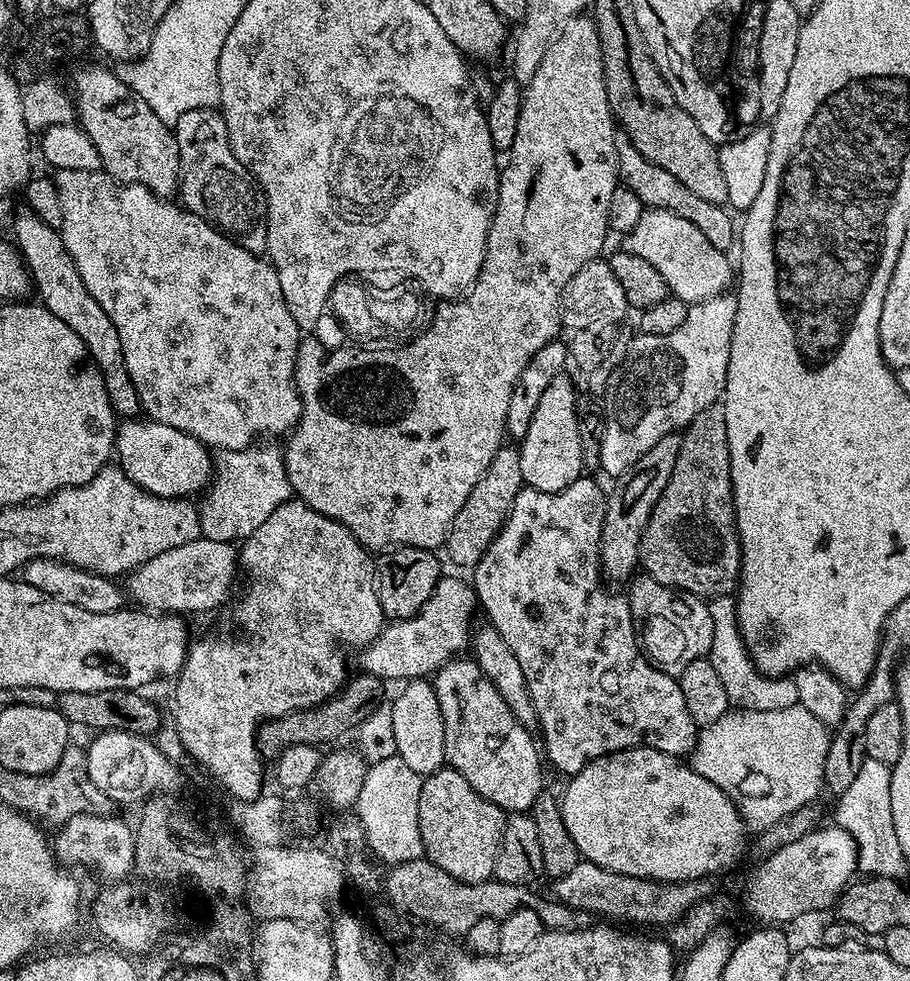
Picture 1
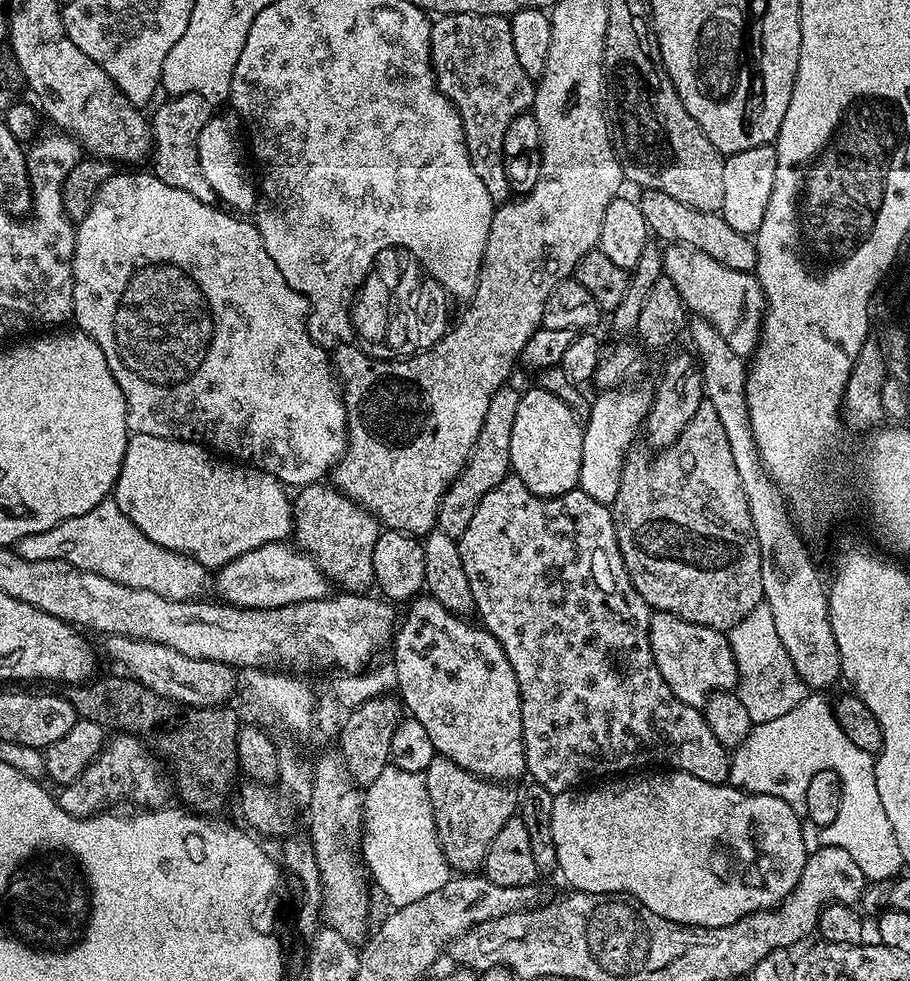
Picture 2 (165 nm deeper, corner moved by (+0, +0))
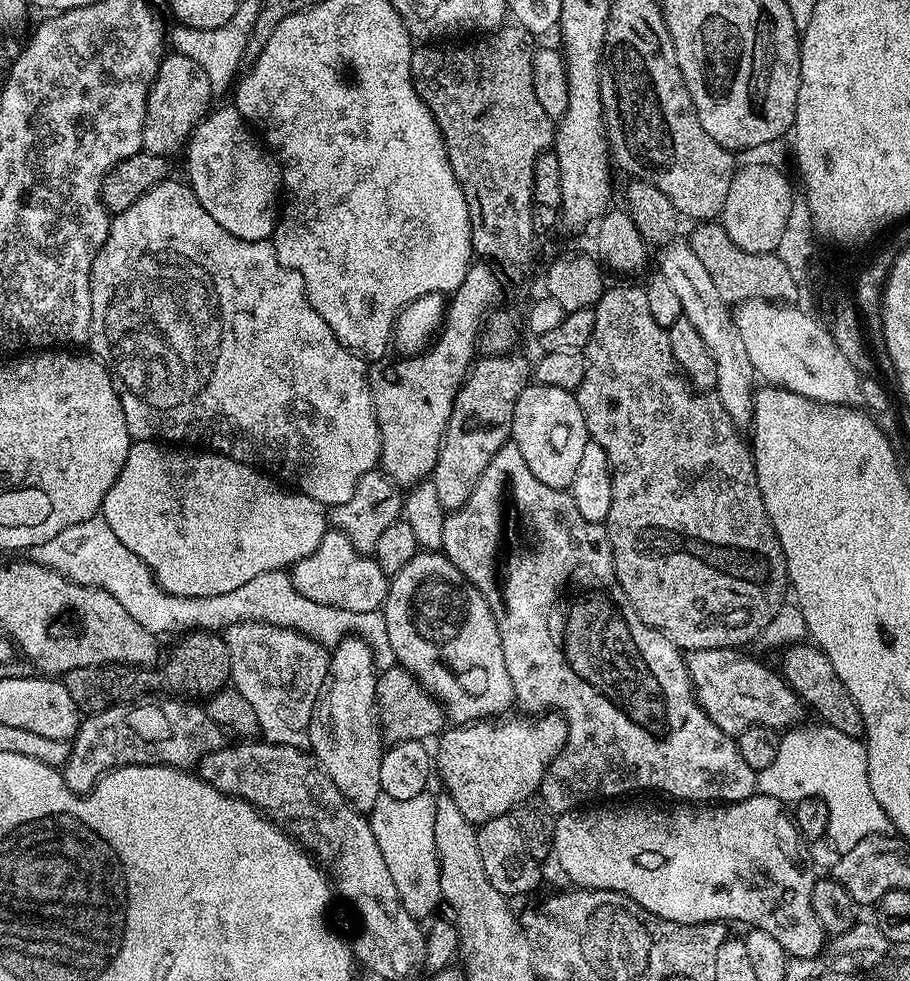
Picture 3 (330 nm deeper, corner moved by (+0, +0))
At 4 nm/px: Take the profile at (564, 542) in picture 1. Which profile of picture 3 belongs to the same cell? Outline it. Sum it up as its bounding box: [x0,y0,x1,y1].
[442,443,757,814]

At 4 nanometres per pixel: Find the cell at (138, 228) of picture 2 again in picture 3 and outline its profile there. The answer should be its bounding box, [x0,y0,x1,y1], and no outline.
[90,178,380,506]

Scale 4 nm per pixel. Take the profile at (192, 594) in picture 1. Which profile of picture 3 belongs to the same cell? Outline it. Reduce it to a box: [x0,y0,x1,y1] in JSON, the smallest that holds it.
[290,530,390,612]

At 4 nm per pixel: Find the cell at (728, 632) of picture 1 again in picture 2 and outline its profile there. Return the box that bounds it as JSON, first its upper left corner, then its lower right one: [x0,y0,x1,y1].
[727,600,808,724]

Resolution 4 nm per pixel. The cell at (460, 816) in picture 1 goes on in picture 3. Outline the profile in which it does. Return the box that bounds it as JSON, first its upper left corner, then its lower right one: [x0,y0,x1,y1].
[434,714,568,826]

